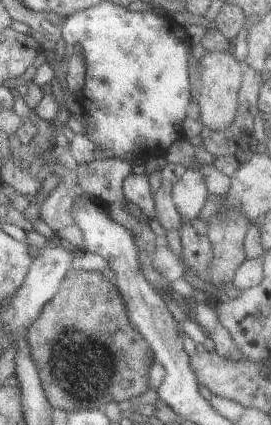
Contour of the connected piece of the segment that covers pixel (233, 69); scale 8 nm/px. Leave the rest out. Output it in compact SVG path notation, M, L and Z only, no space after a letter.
M228 51L205 52L198 59L199 82L195 102L198 106L197 121L213 133L224 130L234 118L237 107L237 92L241 83L241 65Z

